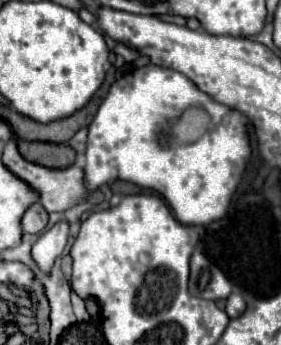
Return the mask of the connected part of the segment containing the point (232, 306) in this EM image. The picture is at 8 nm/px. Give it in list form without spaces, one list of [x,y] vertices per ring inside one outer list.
[[[231,294],[227,298],[227,308],[225,308],[227,316],[229,318],[237,318],[237,316],[243,314],[243,310],[245,310],[245,300],[239,294]]]

